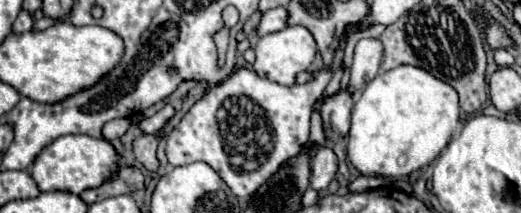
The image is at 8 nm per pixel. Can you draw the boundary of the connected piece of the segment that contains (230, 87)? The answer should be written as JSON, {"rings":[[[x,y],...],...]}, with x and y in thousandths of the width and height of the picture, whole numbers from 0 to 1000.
{"rings":[[[683,108],[672,117],[664,136],[664,155],[653,183],[653,211],[641,249],[641,286],[626,315],[618,315],[610,333],[610,362],[595,371],[583,399],[534,399],[522,390],[518,371],[503,371],[495,362],[488,333],[480,324],[453,324],[434,380],[407,399],[365,512],[361,531],[342,568],[342,587],[326,615],[322,662],[319,662],[319,746],[326,775],[342,784],[342,775],[361,775],[372,756],[392,756],[399,765],[430,850],[434,869],[445,887],[445,906],[453,925],[476,925],[484,915],[499,869],[507,869],[549,756],[557,756],[560,737],[568,737],[583,671],[591,662],[595,634],[595,531],[599,531],[599,493],[603,474],[622,437],[626,399],[633,390],[637,352],[656,315],[660,286],[660,230],[668,183],[683,155],[683,146],[702,146],[710,117],[706,108]]]}

